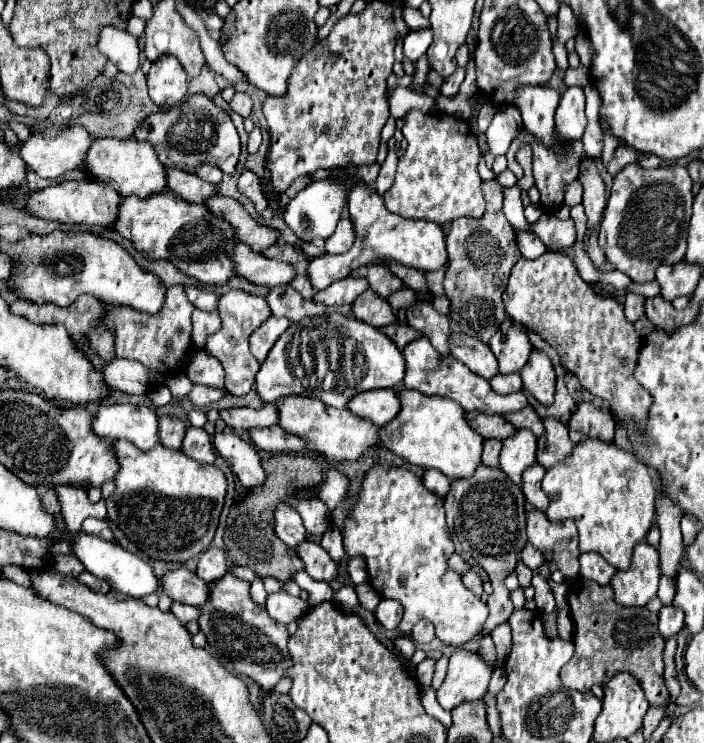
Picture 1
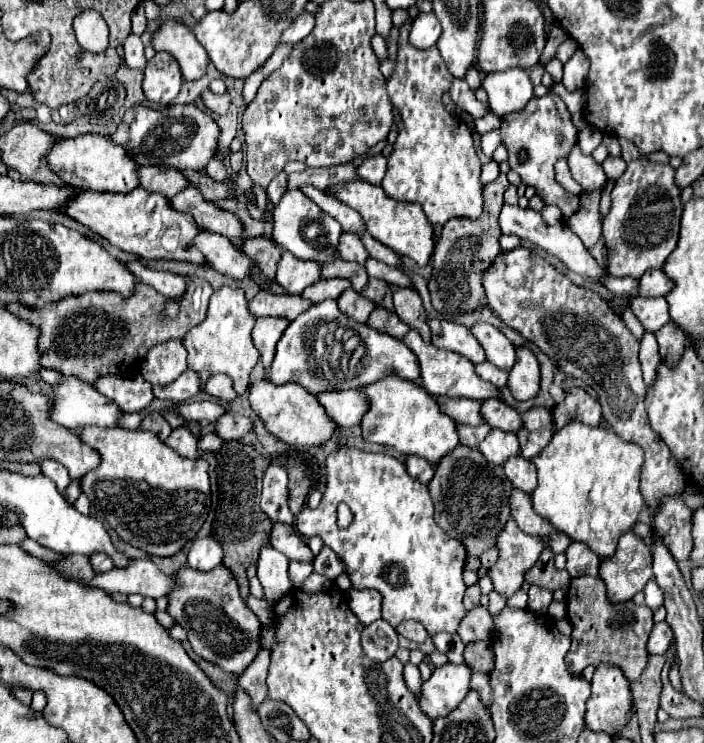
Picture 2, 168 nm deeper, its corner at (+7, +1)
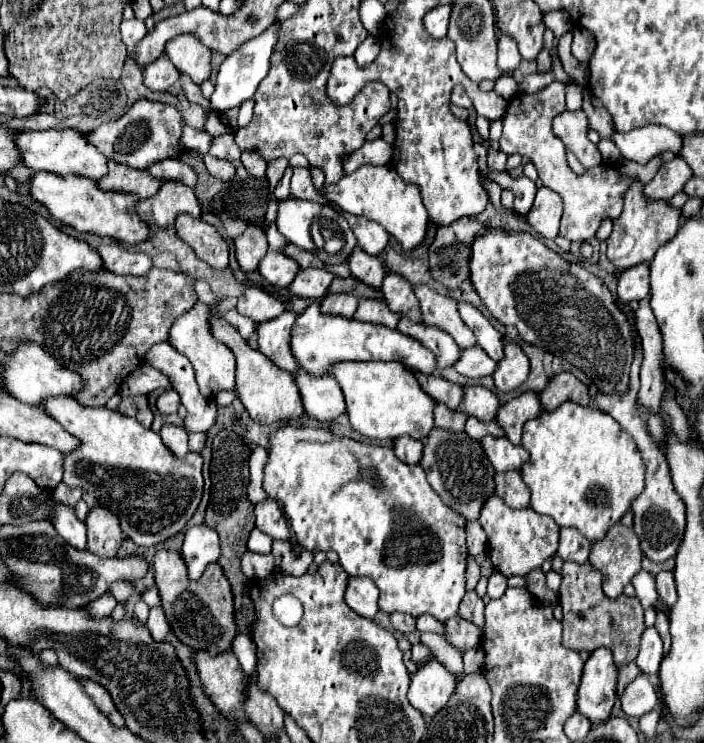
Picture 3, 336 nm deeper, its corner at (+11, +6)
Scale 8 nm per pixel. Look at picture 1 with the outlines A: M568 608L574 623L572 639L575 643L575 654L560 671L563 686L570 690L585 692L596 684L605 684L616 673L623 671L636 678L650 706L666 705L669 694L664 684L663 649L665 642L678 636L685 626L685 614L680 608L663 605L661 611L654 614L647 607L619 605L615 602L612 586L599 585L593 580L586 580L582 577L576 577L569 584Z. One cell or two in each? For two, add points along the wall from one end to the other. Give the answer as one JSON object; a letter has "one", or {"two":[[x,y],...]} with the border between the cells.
{"A":{"two":[[658,614],[658,633],[665,641]]}}

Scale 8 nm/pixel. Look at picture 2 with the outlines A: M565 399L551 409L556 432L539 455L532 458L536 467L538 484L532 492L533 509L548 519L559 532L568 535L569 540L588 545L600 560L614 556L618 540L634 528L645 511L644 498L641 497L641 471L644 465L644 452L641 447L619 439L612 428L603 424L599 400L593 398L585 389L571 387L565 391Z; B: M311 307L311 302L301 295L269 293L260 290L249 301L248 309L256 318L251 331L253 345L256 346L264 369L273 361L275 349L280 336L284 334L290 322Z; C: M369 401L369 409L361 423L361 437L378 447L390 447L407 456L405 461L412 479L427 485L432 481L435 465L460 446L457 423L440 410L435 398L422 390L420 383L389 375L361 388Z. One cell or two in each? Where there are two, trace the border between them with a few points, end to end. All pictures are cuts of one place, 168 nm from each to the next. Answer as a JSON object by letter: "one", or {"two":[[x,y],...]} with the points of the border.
{"A":{"two":[[603,424],[590,426],[578,420],[571,420],[556,430]]},"B":{"two":[[256,318],[282,316],[291,321]]},"C":{"two":[[407,456],[415,454],[425,458],[434,465]]}}

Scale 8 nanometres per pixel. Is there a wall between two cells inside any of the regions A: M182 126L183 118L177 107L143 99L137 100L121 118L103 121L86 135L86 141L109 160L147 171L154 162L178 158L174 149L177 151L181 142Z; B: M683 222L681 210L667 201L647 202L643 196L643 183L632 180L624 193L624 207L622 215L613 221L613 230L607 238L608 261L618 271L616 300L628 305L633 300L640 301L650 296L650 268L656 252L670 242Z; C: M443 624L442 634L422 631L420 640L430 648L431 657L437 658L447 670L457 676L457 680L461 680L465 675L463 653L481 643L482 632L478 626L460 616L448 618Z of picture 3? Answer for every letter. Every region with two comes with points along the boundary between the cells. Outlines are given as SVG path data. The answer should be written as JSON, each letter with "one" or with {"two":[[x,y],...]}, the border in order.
{"A":"one","B":{"two":[[648,263],[643,261],[640,264],[632,265],[618,272]]},"C":{"two":[[442,634],[449,644],[462,653]]}}

